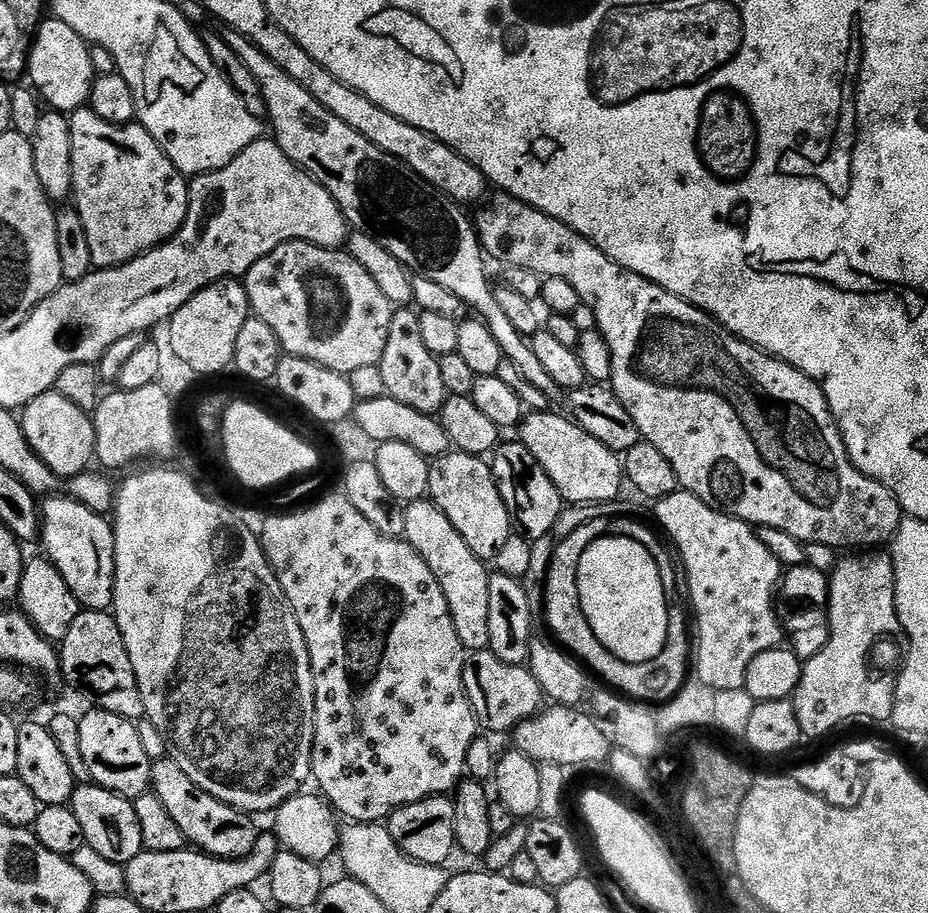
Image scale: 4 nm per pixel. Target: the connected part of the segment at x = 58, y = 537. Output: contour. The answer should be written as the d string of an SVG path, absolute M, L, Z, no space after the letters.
M53 494L43 501L39 539L44 542L43 555L62 574L66 586L78 598L81 609L106 612L111 609L116 581L114 534L107 515L82 506L67 494Z

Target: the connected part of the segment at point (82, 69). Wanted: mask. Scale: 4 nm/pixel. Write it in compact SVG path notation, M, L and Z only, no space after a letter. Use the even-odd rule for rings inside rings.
M55 18L48 19L36 29L32 51L28 54L26 76L27 79L32 79L31 87L49 109L71 114L88 104L92 82L97 77L90 62L90 45L74 30L70 30L66 22Z

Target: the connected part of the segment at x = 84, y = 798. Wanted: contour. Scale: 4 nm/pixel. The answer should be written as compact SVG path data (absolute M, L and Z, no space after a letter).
M85 784L85 788L84 785L77 787L70 801L72 813L82 826L85 845L98 850L102 858L110 858L110 862L128 864L130 858L134 858L144 848L142 826L138 826L135 803L127 796L120 796L117 792L101 788L99 784Z

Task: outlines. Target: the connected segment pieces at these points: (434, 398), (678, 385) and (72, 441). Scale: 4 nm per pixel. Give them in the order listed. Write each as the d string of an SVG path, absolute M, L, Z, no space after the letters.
M415 323L393 327L388 335L388 345L384 351L382 361L384 381L386 382L386 395L391 399L410 406L422 414L435 417L444 406L449 394L446 386L442 386L442 370L440 361L426 348L422 334Z
M496 194L492 205L485 212L474 216L476 233L479 236L480 245L489 257L501 260L508 268L529 268L545 278L557 276L566 278L574 290L578 290L581 301L586 302L596 312L596 327L606 338L606 342L612 351L612 379L610 388L625 407L627 414L633 419L634 424L640 431L641 437L647 443L658 446L662 454L674 466L674 474L678 478L680 488L685 492L694 494L706 502L714 510L724 512L747 524L760 528L773 528L774 530L786 530L790 538L798 538L801 544L821 544L837 550L876 550L887 545L892 535L898 530L902 519L902 509L898 498L886 486L882 486L877 480L872 480L866 474L862 474L852 464L848 457L848 451L844 445L844 438L840 434L840 427L836 425L836 419L828 408L824 392L818 384L806 374L802 374L794 366L790 366L784 360L778 360L775 356L760 351L759 348L740 339L739 336L728 331L720 321L695 308L690 302L670 294L662 286L650 282L646 277L634 274L618 262L614 262L598 246L594 246L586 238L579 236L570 226L566 226L560 220L550 218L542 210L531 208L526 202L507 194Z
M55 390L43 392L22 409L19 417L20 425L26 436L26 442L54 470L54 474L61 478L71 478L89 467L96 455L96 435L92 425L92 416L83 412L72 402L62 398Z

